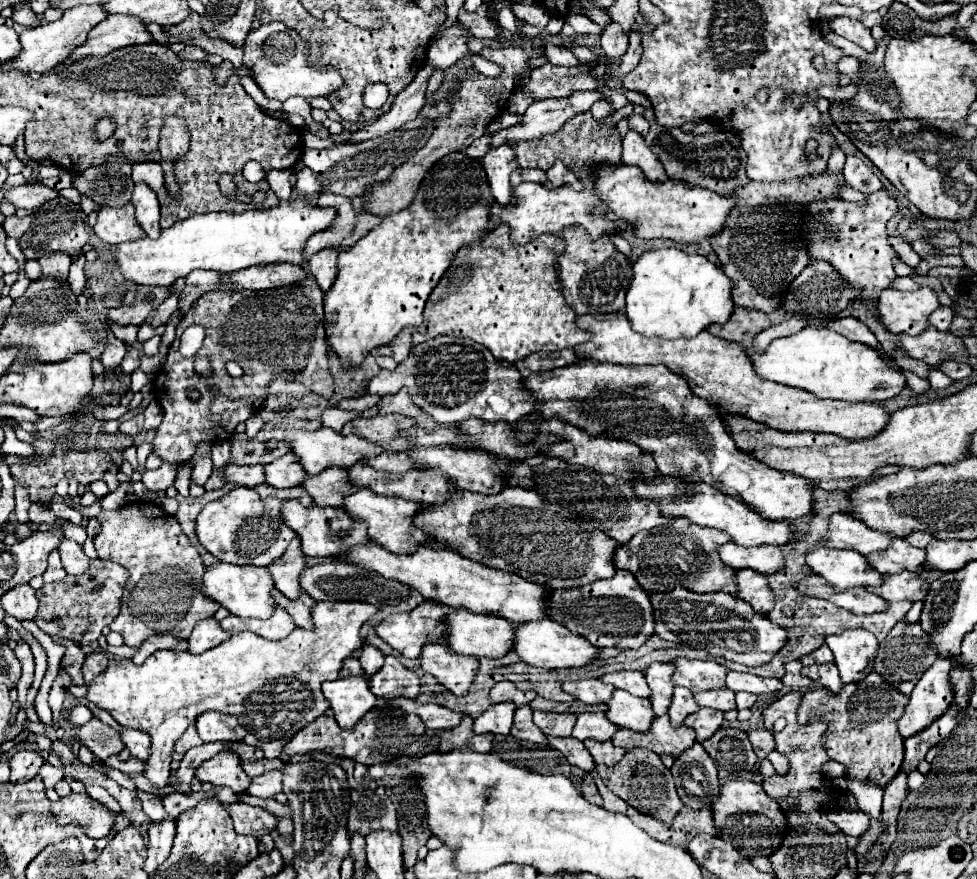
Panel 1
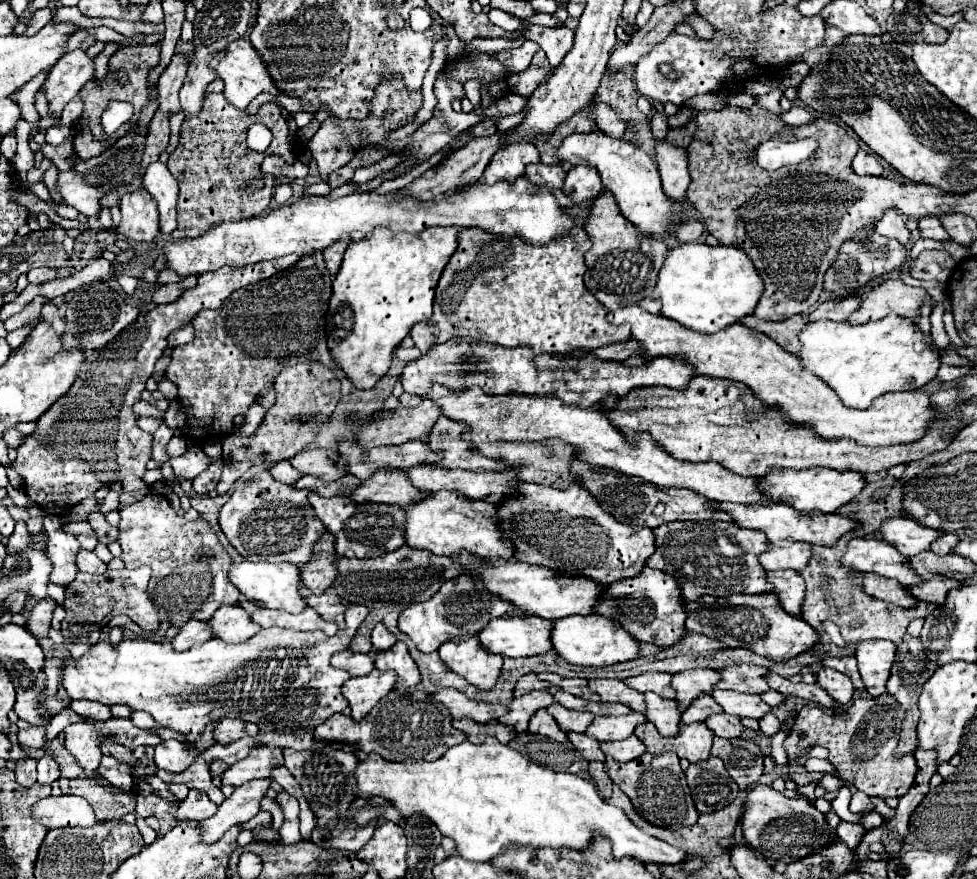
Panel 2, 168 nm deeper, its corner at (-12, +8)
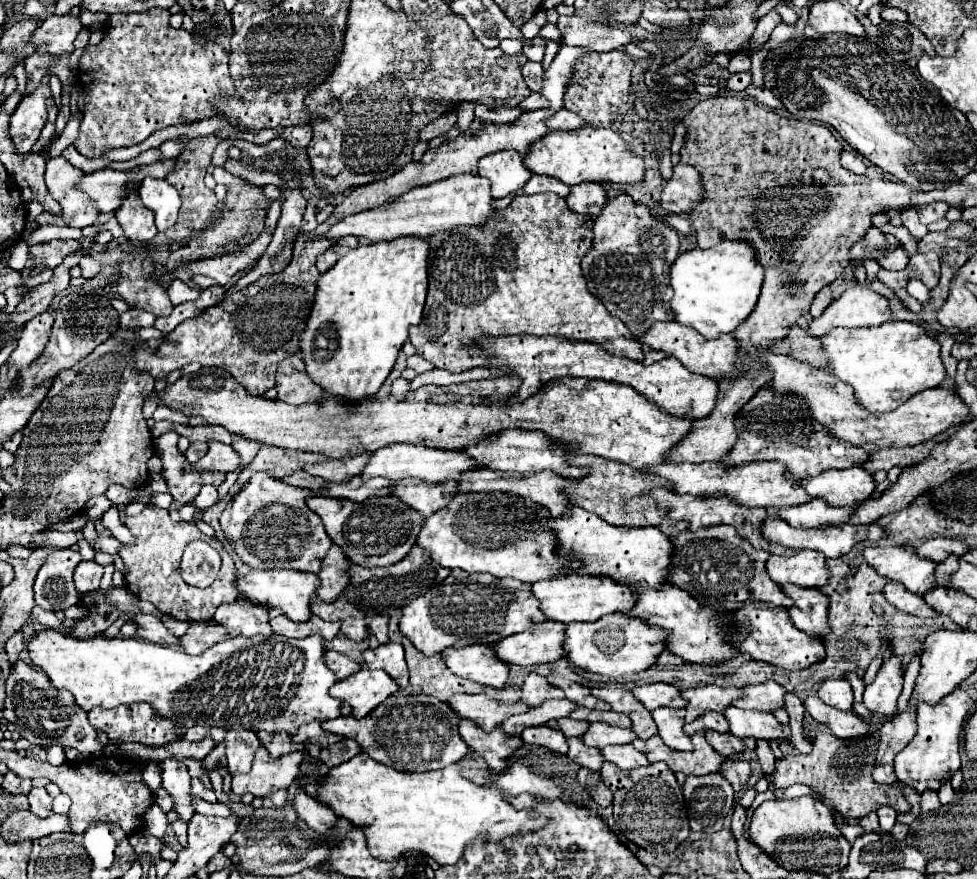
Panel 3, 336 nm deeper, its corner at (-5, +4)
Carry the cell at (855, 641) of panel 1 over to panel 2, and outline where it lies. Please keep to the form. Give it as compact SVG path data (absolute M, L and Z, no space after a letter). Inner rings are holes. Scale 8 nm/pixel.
M888 640L858 644L856 660L858 660L860 676L872 698L886 694L886 680L890 676L894 656L896 656L896 646L890 644Z

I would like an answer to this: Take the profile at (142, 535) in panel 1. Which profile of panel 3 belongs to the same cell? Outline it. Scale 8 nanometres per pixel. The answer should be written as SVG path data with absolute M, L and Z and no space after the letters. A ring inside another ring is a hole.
M155 506L143 508L141 514L137 516L127 516L125 526L131 530L135 542L133 544L123 544L119 550L119 556L125 564L125 584L127 588L137 594L141 600L153 602L163 614L183 620L183 622L193 622L193 620L211 620L219 604L231 604L237 600L237 590L235 590L235 580L237 580L237 570L233 566L231 556L225 552L225 562L221 564L217 580L209 588L195 588L185 584L181 578L181 554L185 544L191 540L205 540L205 542L219 542L217 538L205 536L195 524L191 522L173 522L169 516L169 510L161 510Z

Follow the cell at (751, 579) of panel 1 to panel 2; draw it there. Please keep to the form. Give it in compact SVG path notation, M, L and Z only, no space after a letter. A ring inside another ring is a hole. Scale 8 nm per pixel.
M776 570L768 572L768 582L774 584L774 594L778 596L782 608L790 616L800 616L806 588L804 588L804 578L794 572L794 570Z

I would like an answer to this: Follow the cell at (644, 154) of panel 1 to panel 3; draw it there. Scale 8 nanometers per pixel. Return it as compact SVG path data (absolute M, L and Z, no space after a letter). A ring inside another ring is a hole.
M689 164L673 166L671 180L663 182L661 208L673 214L691 212L699 202L699 198L701 198L701 186L697 170Z

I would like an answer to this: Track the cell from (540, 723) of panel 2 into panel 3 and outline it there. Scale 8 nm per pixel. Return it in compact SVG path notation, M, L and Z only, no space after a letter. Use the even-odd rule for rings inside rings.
M531 726L525 728L521 734L521 740L527 744L545 746L557 754L567 754L567 740L559 730L553 730L549 726Z

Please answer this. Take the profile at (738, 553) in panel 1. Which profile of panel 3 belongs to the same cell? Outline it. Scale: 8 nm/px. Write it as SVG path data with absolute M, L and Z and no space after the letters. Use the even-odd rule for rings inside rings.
M797 550L793 556L771 556L767 572L777 584L791 582L803 588L823 586L829 578L825 556L815 550Z

